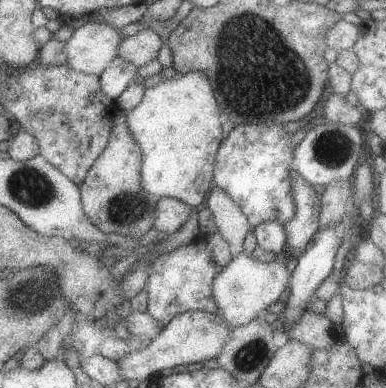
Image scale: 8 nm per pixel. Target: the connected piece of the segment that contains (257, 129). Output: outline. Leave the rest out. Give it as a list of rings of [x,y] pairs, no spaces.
[[[235,125],[216,150],[212,183],[234,201],[251,228],[269,220],[283,225],[294,213],[288,180],[294,146],[282,126]]]

